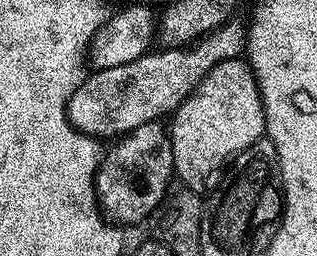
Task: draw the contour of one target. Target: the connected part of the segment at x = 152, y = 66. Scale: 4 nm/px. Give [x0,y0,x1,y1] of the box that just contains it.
[69,19,247,141]

